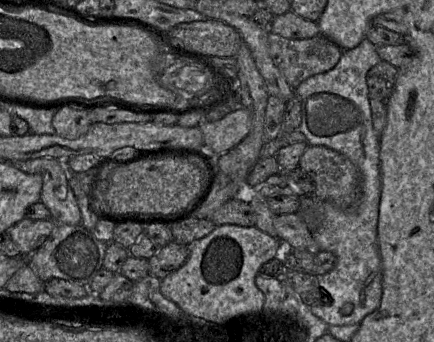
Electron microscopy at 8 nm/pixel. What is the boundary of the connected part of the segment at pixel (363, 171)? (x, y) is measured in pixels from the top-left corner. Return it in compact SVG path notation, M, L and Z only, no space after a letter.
M365 38L357 47L344 50L333 69L306 79L295 89L295 94L301 102L299 130L305 135L307 143L325 146L343 154L359 172L359 195L355 204L341 209L331 202L323 202L323 220L321 225L311 232L320 251L329 251L335 255L336 265L328 273L317 276L320 288L328 294L328 304L310 306L310 311L317 318L333 326L360 324L368 314L379 307L382 297L382 264L377 241L381 194L380 135L373 128L366 80L368 71L382 61L376 48Z

